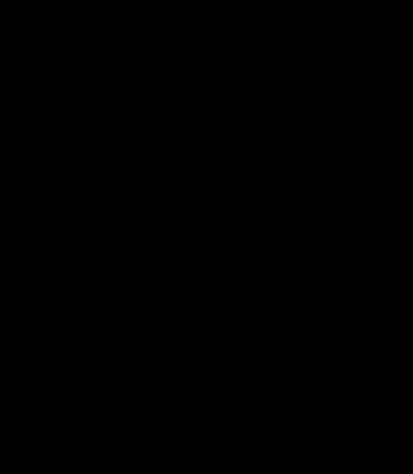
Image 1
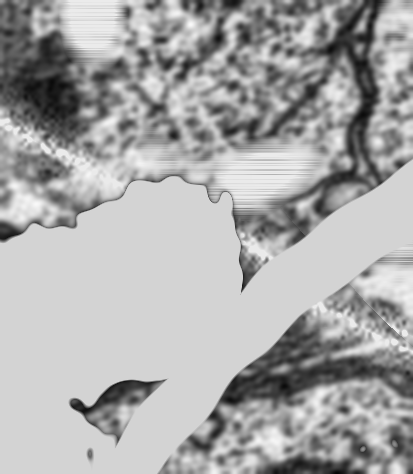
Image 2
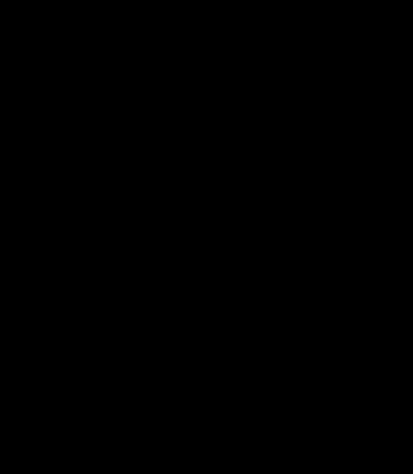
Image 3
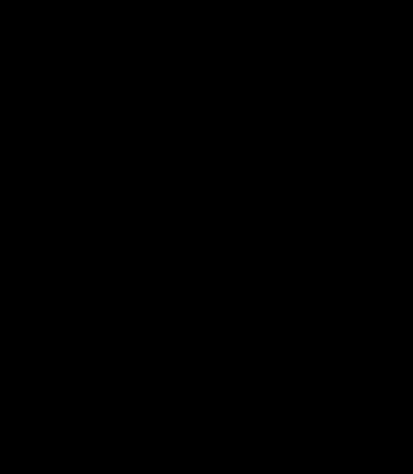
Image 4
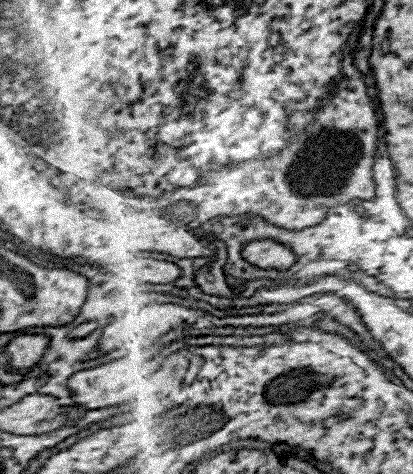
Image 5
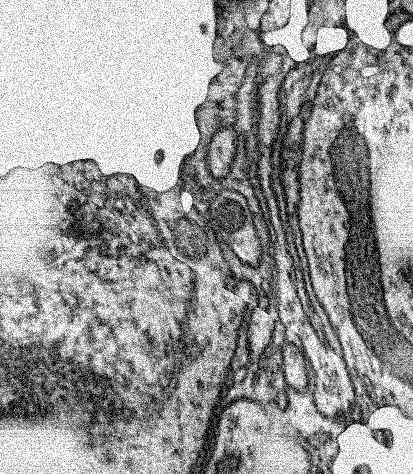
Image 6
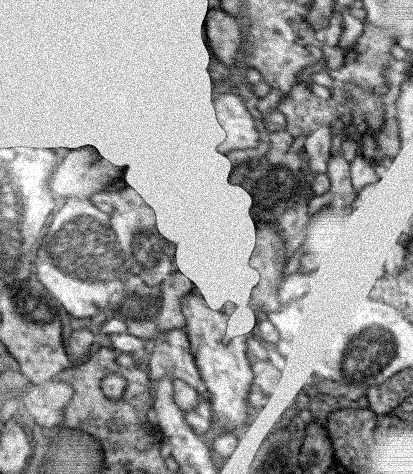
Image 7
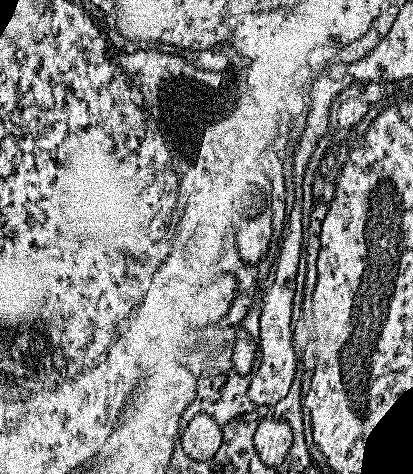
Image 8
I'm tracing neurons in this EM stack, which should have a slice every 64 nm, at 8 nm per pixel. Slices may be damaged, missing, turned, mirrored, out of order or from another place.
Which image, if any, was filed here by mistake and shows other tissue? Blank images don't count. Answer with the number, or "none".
7

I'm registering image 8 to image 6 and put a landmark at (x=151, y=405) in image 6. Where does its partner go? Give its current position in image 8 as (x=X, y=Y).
(x=78, y=375)

